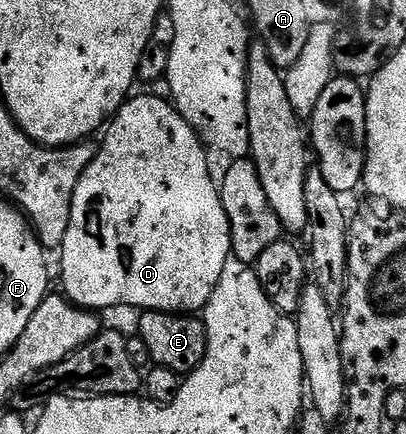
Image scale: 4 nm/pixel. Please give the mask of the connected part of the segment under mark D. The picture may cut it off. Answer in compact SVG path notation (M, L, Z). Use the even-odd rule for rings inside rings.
M150 92L137 93L129 97L120 107L120 111L111 118L103 131L104 139L98 142L94 160L82 172L78 180L78 188L74 188L74 200L70 212L70 228L66 228L66 240L58 251L60 257L60 282L64 285L63 297L73 306L85 310L101 312L111 306L137 306L137 311L161 310L167 314L186 314L203 311L212 299L212 293L220 278L229 269L228 262L232 258L232 237L230 236L230 220L226 220L226 208L222 208L222 200L218 186L212 182L212 175L207 168L206 147L200 137L186 124L175 106L167 98L155 98Z

